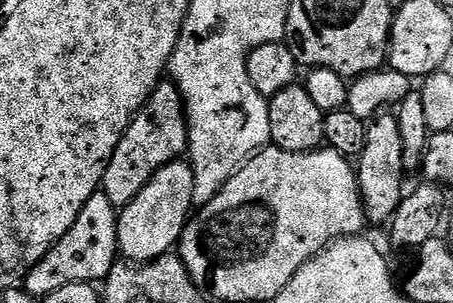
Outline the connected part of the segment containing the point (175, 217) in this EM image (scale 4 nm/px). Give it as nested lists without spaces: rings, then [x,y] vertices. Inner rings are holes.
[[[188,161],[168,162],[155,171],[135,200],[120,207],[117,219],[117,249],[120,257],[130,258],[136,264],[148,264],[170,253],[180,243],[183,228],[191,217],[195,206],[194,192],[195,176]]]

